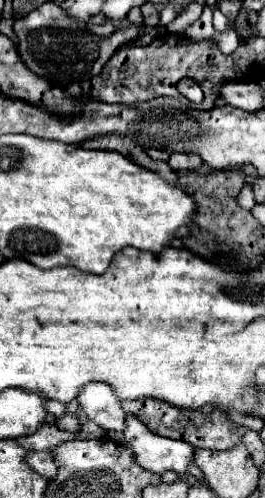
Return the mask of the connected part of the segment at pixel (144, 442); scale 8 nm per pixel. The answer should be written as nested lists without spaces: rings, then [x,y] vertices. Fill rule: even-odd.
[[[127,416],[127,428],[123,432],[125,440],[131,444],[139,466],[149,472],[165,474],[173,470],[177,474],[187,474],[189,462],[193,460],[193,446],[183,440],[171,440],[153,434],[137,416]]]

